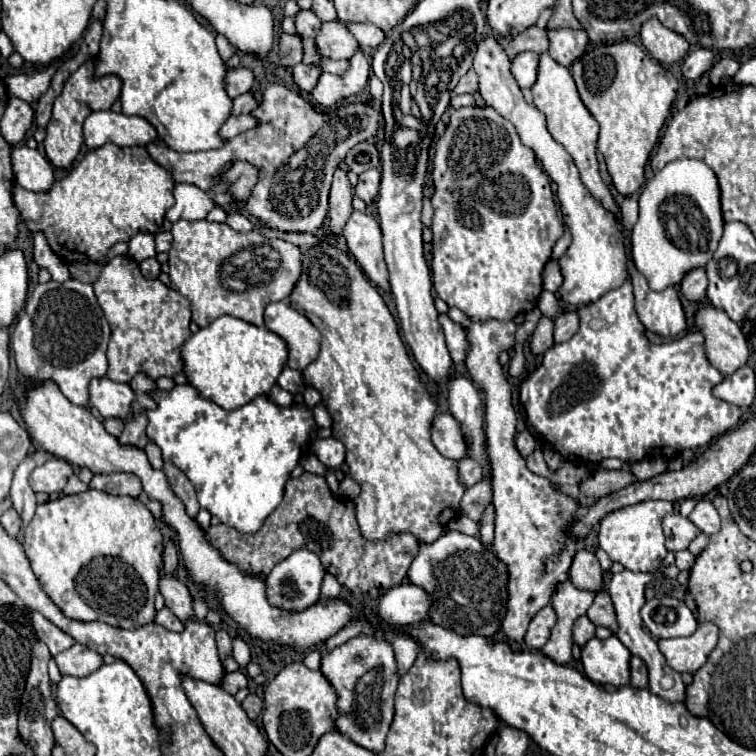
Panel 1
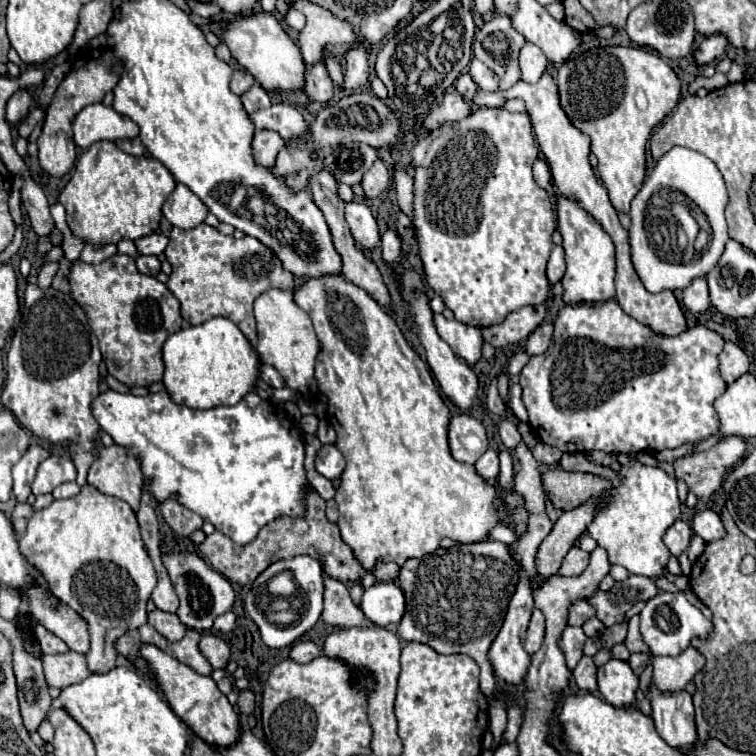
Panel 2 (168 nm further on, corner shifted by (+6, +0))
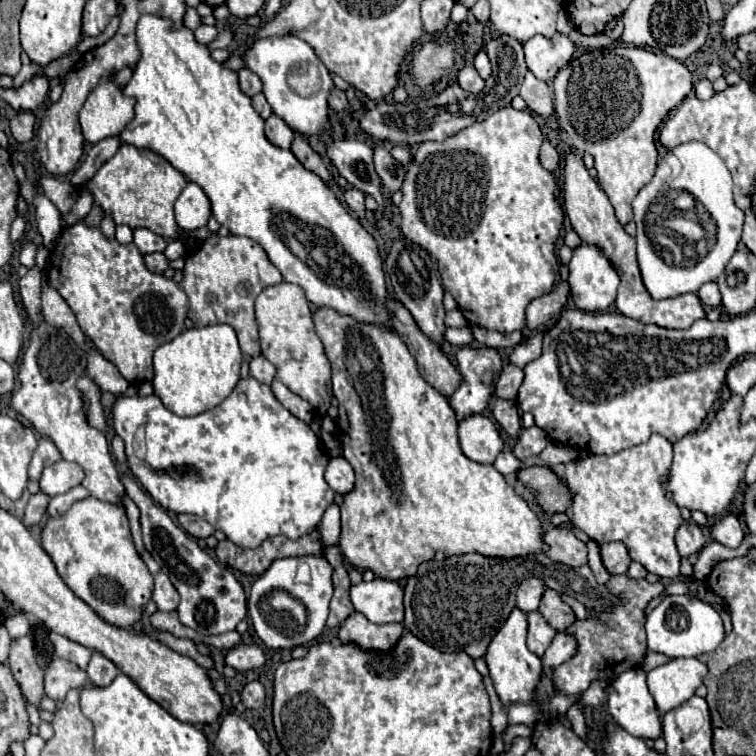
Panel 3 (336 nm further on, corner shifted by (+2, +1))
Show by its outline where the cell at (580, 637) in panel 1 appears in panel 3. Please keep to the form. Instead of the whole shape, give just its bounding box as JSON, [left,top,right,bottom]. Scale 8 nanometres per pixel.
[543,631,577,667]

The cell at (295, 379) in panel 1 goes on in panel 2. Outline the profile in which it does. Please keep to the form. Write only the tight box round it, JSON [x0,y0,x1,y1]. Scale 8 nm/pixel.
[259,364,285,388]

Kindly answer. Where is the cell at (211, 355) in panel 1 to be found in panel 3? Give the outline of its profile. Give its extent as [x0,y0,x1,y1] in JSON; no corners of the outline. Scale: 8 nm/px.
[153,323,243,415]

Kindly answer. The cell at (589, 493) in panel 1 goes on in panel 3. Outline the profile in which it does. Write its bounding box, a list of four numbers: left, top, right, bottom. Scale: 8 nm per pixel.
[517,465,573,513]

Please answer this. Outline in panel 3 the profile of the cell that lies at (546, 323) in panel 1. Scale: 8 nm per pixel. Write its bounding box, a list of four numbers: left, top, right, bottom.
[495,363,523,399]

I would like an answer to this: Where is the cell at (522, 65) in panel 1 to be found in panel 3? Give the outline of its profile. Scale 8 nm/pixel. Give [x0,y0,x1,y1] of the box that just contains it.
[523,33,577,81]

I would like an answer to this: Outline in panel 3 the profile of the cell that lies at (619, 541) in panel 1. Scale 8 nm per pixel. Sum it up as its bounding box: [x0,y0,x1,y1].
[565,435,683,579]

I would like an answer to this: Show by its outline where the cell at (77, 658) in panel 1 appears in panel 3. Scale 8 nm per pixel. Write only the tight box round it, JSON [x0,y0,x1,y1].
[45,659,87,701]

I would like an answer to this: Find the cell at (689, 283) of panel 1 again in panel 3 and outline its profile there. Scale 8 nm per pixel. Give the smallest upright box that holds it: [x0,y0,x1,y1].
[697,283,721,307]

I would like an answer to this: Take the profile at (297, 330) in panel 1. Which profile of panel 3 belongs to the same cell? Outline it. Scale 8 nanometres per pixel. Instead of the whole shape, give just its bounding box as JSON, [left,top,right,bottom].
[255,283,332,415]

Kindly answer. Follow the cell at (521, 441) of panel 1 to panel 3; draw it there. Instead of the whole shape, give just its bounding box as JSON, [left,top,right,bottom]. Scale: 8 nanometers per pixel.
[493,399,521,439]

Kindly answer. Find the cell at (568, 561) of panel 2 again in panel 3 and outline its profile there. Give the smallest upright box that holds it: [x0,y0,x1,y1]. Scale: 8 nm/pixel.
[543,527,587,567]

